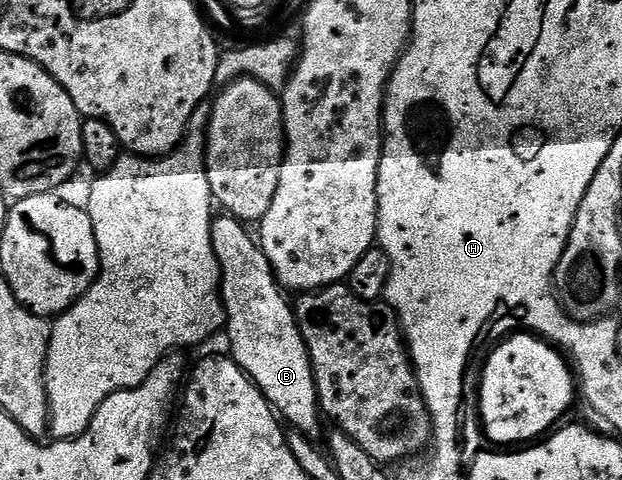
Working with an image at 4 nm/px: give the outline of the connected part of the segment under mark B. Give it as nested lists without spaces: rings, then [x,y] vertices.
[[[231,216],[213,217],[212,243],[214,256],[218,256],[220,265],[220,296],[224,303],[226,319],[226,335],[232,345],[230,357],[240,365],[241,370],[252,379],[252,382],[264,394],[264,398],[271,404],[272,409],[285,423],[293,429],[300,430],[307,438],[319,439],[322,411],[320,397],[316,394],[316,381],[312,371],[312,361],[296,322],[296,312],[291,301],[287,302],[285,291],[276,281],[276,273],[272,270],[266,252],[261,248],[259,241],[254,237],[247,225]]]

